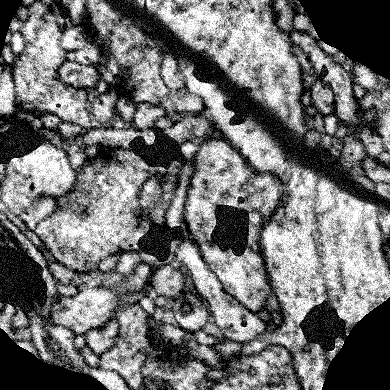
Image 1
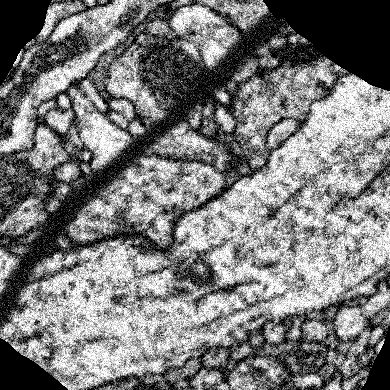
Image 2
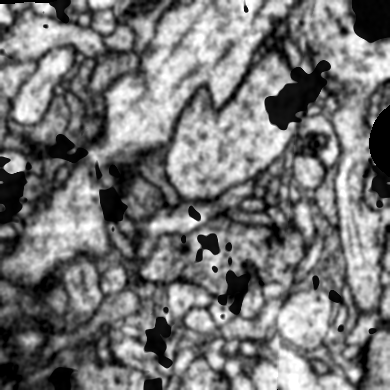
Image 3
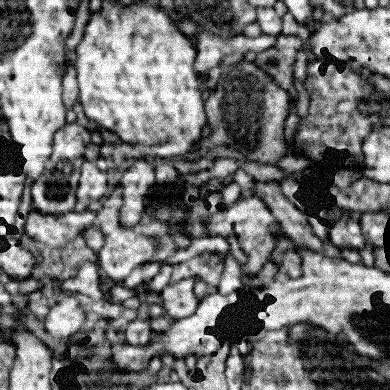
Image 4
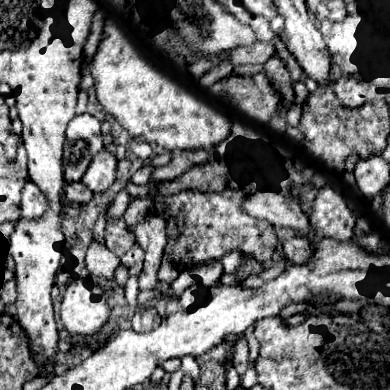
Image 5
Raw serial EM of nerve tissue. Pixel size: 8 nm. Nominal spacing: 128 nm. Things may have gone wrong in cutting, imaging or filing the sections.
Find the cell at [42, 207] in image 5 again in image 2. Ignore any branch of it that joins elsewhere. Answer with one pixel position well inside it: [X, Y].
[58, 119]

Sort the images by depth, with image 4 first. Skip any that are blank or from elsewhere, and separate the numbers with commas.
4, 5, 3, 1, 2

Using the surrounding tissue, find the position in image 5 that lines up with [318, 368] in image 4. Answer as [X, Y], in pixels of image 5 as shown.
[336, 348]

